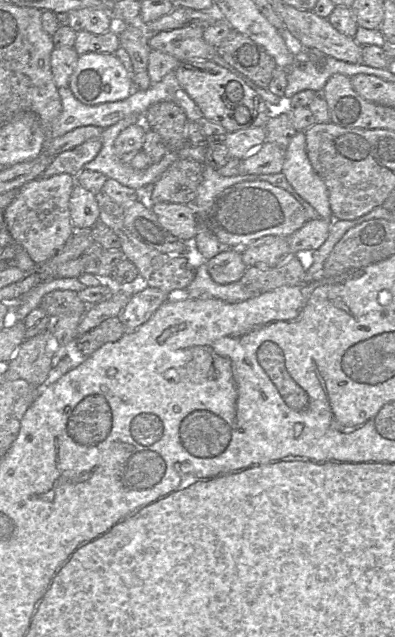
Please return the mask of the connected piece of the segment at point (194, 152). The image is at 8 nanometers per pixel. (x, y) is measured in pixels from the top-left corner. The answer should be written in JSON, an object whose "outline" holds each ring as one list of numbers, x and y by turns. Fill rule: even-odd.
{"outline":[[131,114,126,118,118,121,116,124,105,128,100,136,102,147,97,156,90,162,84,165,84,169,100,172,107,178,114,179,124,186,135,189,141,193,142,189,148,184,154,184,156,180,172,165,175,161,180,159,192,159,200,164,205,163,205,144,198,146,184,145,178,150,169,150,158,163,151,164,144,170,133,168,130,164,123,162,115,153,114,142,121,131,128,126,143,121,143,116]]}

